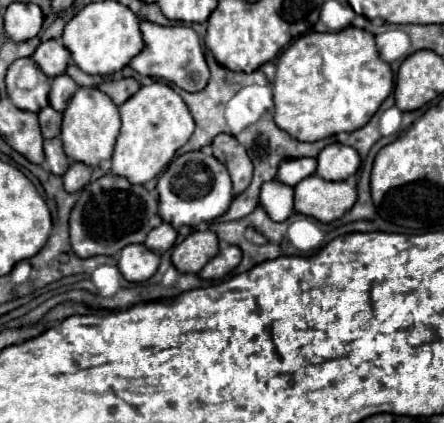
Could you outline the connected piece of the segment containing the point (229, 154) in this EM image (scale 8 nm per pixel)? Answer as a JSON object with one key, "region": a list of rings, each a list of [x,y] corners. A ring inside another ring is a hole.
{"region":[[[219,134],[211,146],[213,156],[217,156],[217,160],[221,160],[221,164],[225,164],[231,174],[233,192],[241,194],[249,186],[253,176],[253,164],[247,156],[247,150],[231,134]]]}

